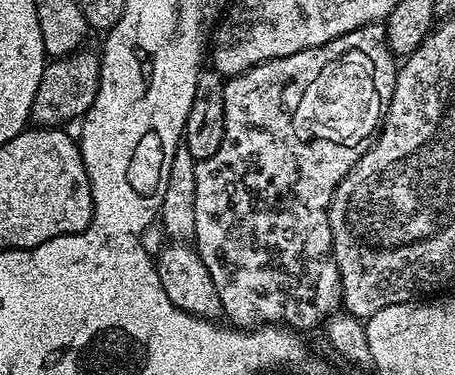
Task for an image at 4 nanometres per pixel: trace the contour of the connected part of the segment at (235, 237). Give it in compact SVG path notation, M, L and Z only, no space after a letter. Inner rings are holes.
M374 24L371 26L362 26L359 32L345 34L343 37L331 40L322 46L307 48L303 52L295 52L291 56L273 58L269 62L261 62L258 66L252 66L251 69L244 70L242 74L232 75L232 77L226 81L225 91L223 92L223 104L225 105L223 144L219 144L219 152L215 152L215 156L211 156L207 160L197 163L197 171L195 172L195 249L197 255L203 260L203 264L207 264L207 272L211 272L211 280L215 280L215 292L219 292L219 300L221 301L221 309L224 317L228 319L234 327L256 328L258 326L280 324L282 327L290 330L306 332L305 330L313 330L316 326L317 329L324 327L325 323L342 309L341 273L337 267L336 260L333 258L333 237L331 236L331 224L329 223L329 205L333 203L333 194L337 190L337 186L349 175L351 168L355 168L355 164L361 157L373 147L377 135L381 132L381 124L385 120L385 112L389 108L389 100L393 97L393 89L395 88L395 80L397 79L399 69L398 63L396 61L393 63L393 61L395 61L395 58L390 51L388 42L385 40L384 25Z

